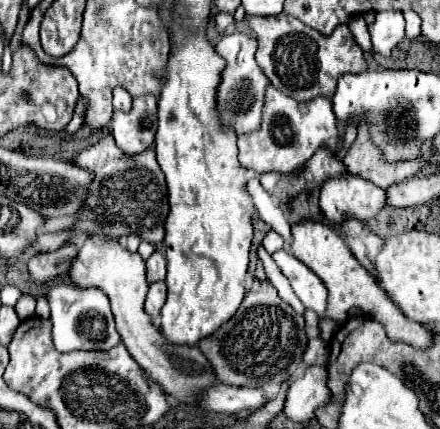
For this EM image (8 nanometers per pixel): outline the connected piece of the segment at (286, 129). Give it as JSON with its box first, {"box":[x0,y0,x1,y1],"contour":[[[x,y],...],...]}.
{"box":[238,84,338,174],"contour":[[[268,84],[260,128],[252,134],[238,136],[238,150],[240,150],[238,158],[244,168],[256,170],[258,174],[264,172],[288,174],[302,168],[320,146],[334,150],[336,144],[338,144],[336,116],[332,112],[332,102],[328,98],[318,96],[308,102],[296,102],[294,98],[288,98],[284,92]]]}

